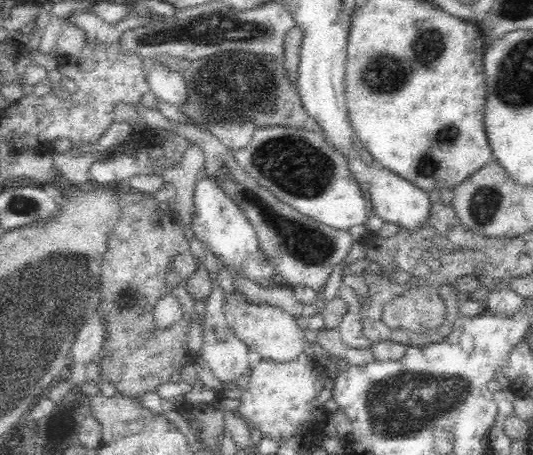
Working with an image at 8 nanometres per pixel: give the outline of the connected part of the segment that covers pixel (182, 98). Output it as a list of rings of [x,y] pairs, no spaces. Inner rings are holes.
[[[149,65],[146,71],[150,91],[163,102],[181,107],[188,100],[186,80],[181,72],[157,65]]]

